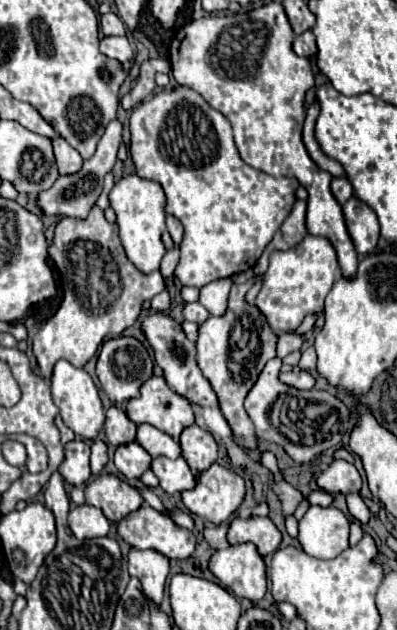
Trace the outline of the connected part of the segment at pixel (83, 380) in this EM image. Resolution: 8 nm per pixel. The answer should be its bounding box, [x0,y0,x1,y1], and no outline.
[52,361,104,439]

